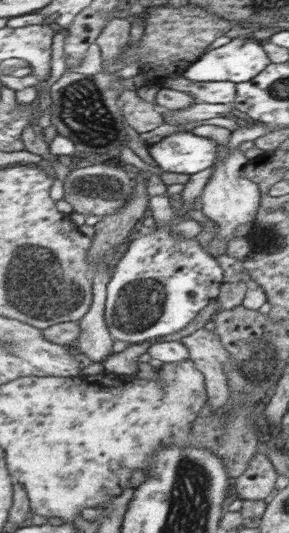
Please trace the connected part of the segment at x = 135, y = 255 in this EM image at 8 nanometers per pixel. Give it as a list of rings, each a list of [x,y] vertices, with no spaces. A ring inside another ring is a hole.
[[[157,225],[146,235],[135,234],[115,261],[107,286],[105,320],[111,336],[114,341],[138,344],[182,331],[211,299],[217,299],[223,277],[224,271],[218,266],[217,259],[210,256],[195,238],[182,240]]]

